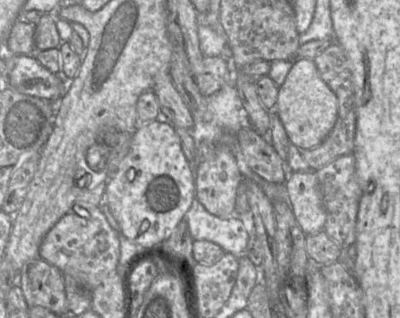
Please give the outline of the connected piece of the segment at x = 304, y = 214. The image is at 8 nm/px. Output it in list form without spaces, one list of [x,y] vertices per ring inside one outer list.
[[[291,171],[285,182],[294,216],[306,235],[323,231],[326,212],[315,171]]]

